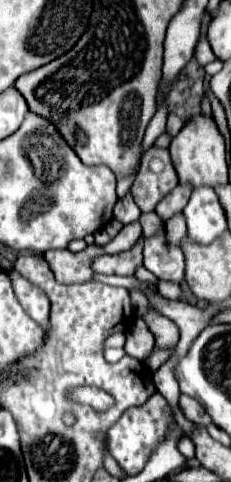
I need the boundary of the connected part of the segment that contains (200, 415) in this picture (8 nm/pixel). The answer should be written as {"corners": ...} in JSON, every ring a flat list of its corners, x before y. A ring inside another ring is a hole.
{"corners":[[186,395,180,397,180,409,182,409,184,417,186,417,188,421,196,423,196,425,208,427,208,425,212,423,212,419,210,419,210,415,204,411,204,407,202,407,198,401,194,401,194,399,186,397]]}

